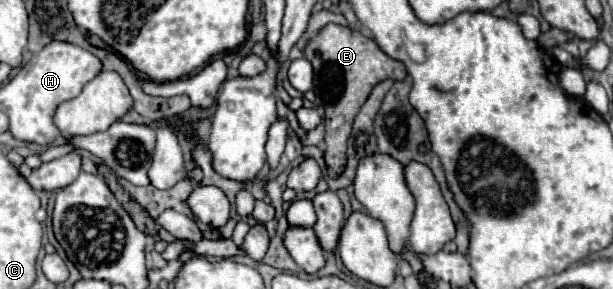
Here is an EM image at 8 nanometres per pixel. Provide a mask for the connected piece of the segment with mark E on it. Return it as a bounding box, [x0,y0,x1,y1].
[305,24,407,178]

